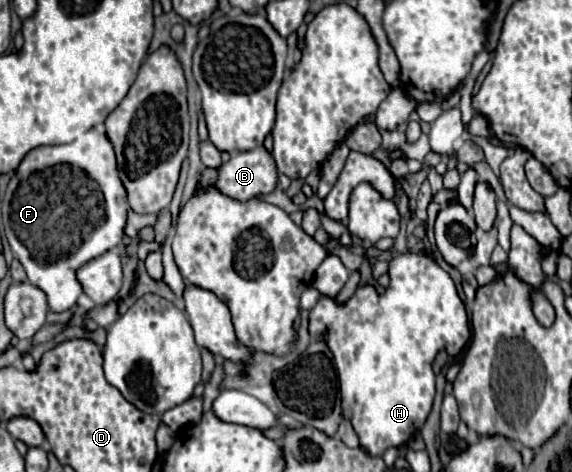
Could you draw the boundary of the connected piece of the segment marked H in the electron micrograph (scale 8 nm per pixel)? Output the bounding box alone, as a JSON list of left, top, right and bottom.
[310,252,470,456]

